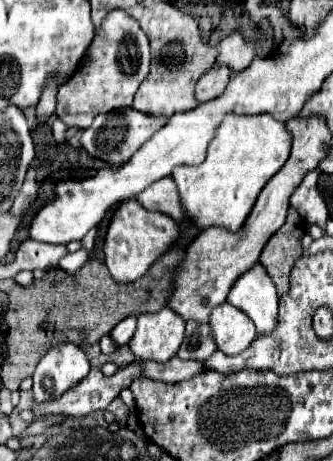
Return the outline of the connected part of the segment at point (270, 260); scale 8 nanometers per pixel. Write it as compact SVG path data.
M289 208L287 222L269 238L267 246L263 248L263 252L259 256L259 264L271 276L279 298L289 292L291 268L293 268L295 260L299 260L299 256L303 256L303 248L301 248L303 234L305 234L303 218L299 216L299 212L295 208Z

